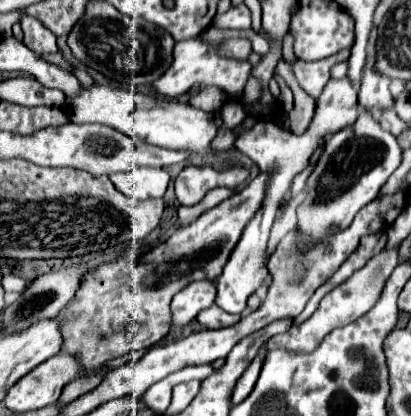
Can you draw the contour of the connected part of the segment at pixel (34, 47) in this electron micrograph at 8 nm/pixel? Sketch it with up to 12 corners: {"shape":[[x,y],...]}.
{"shape":[[22,16],[24,46],[56,54],[56,36],[32,16]]}

